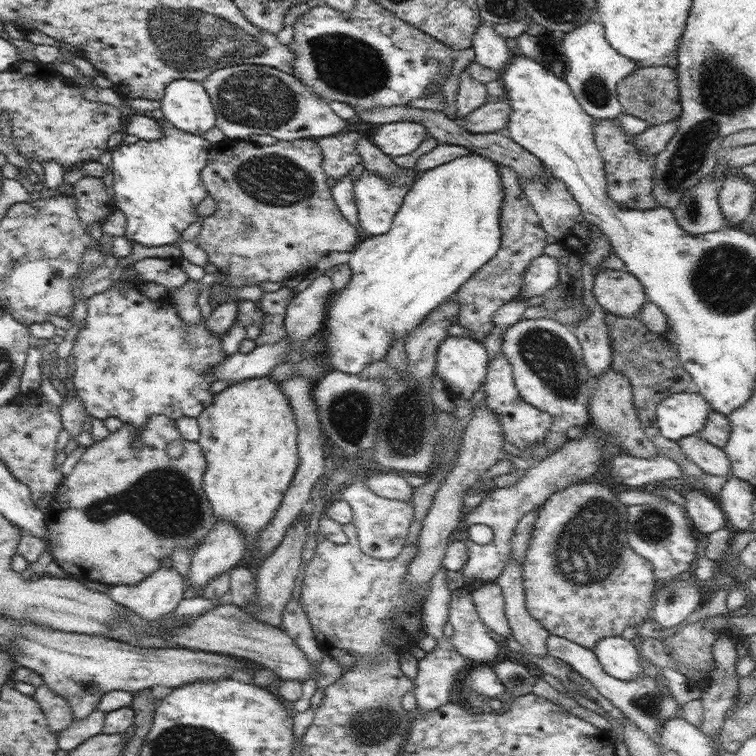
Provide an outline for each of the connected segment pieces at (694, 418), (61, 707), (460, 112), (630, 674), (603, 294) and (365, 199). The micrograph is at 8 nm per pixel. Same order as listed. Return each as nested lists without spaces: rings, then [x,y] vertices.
[[[695,389],[674,393],[658,403],[656,420],[660,432],[671,441],[700,434],[712,406]]]
[[[45,684],[36,687],[33,699],[44,712],[50,731],[58,738],[58,733],[66,729],[74,720],[73,711],[63,696],[51,691]]]
[[[470,64],[460,74],[458,101],[457,101],[457,122],[462,122],[463,118],[476,111],[490,100],[486,92],[486,85],[470,75]]]
[[[620,635],[607,637],[598,642],[594,652],[602,668],[610,674],[610,676],[619,678],[623,681],[629,681],[636,677],[640,677],[644,660],[640,656],[640,651],[635,641],[624,640]]]
[[[600,268],[594,275],[592,292],[608,313],[621,317],[640,316],[648,298],[643,284],[626,269]]]
[[[364,170],[358,180],[353,182],[354,198],[358,210],[361,229],[371,236],[379,236],[391,230],[394,215],[403,204],[406,193],[412,186],[394,186],[388,184],[378,174]]]

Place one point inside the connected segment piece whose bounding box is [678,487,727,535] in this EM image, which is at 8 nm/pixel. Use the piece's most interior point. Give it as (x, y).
(707, 514)

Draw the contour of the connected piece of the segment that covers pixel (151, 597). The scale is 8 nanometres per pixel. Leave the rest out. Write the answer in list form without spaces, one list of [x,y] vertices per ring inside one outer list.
[[[160,566],[154,575],[148,576],[142,583],[135,586],[120,584],[110,586],[107,595],[113,602],[132,610],[144,623],[156,628],[161,624],[161,619],[173,613],[184,598],[184,579],[178,570],[172,567]]]

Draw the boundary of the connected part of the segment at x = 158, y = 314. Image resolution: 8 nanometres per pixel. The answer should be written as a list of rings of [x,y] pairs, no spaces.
[[[113,283],[106,292],[88,297],[87,300],[83,302],[83,305],[87,309],[87,317],[71,349],[71,360],[74,366],[72,370],[74,386],[78,396],[84,401],[84,406],[89,416],[94,416],[102,421],[109,416],[116,416],[120,418],[122,422],[130,423],[133,428],[142,429],[144,423],[148,421],[148,417],[152,416],[152,414],[164,414],[164,416],[168,416],[168,418],[171,418],[173,421],[185,416],[198,418],[200,413],[212,404],[212,401],[214,401],[214,392],[212,392],[212,383],[214,380],[211,376],[211,370],[214,365],[224,361],[224,359],[228,357],[228,354],[222,352],[222,338],[220,336],[214,336],[214,334],[210,332],[210,328],[206,326],[205,321],[196,324],[196,326],[184,324],[182,318],[178,316],[178,310],[176,310],[174,303],[170,302],[166,297],[158,300],[147,298],[141,294],[136,285],[118,286],[118,284]]]

